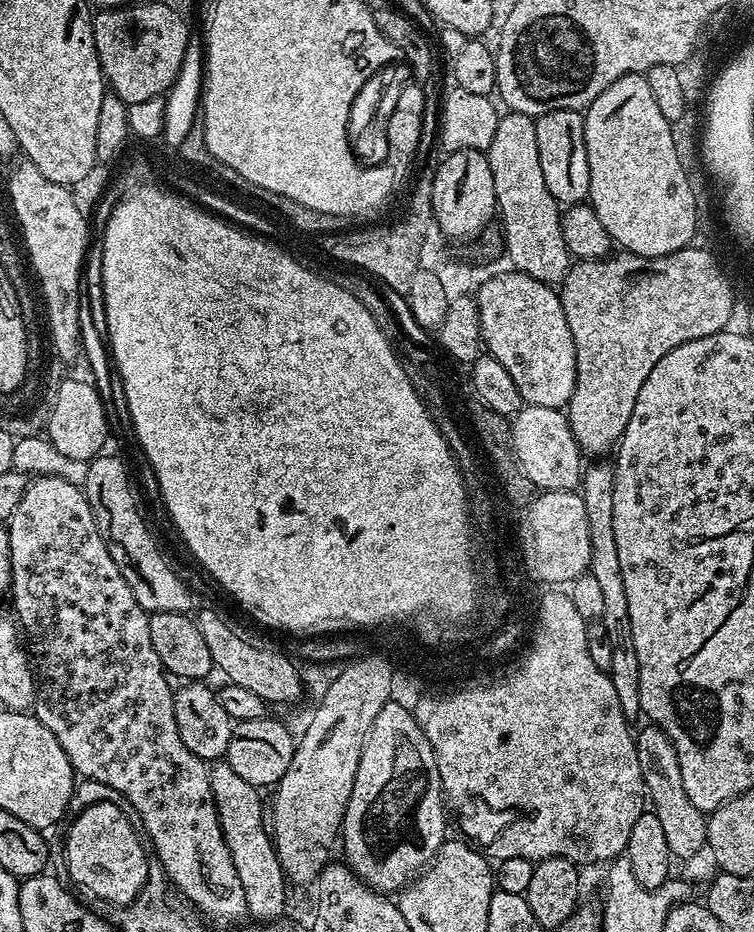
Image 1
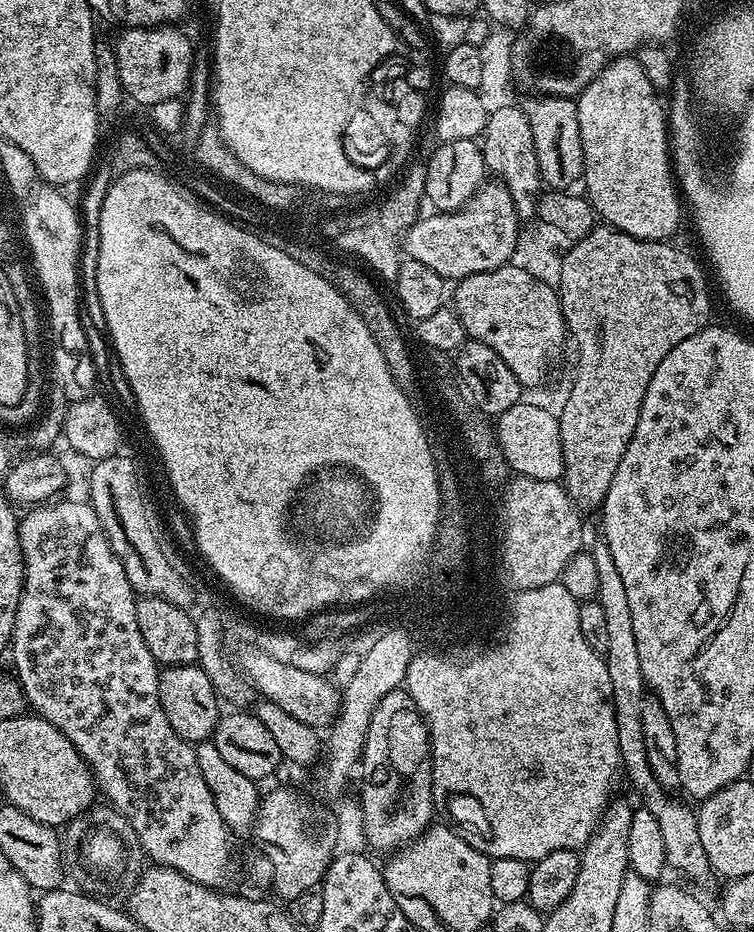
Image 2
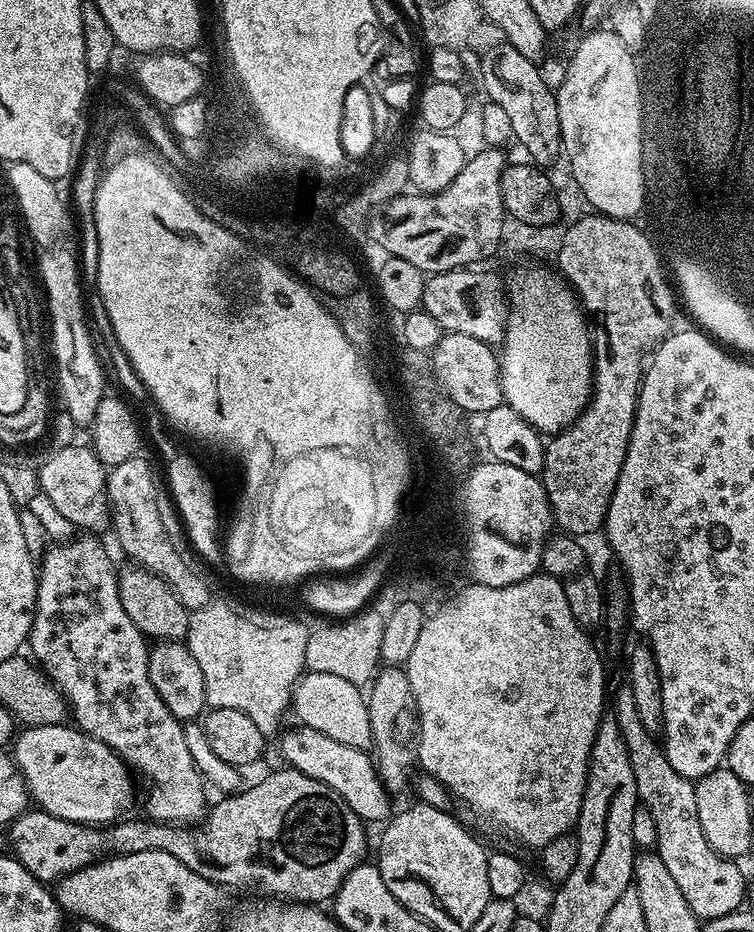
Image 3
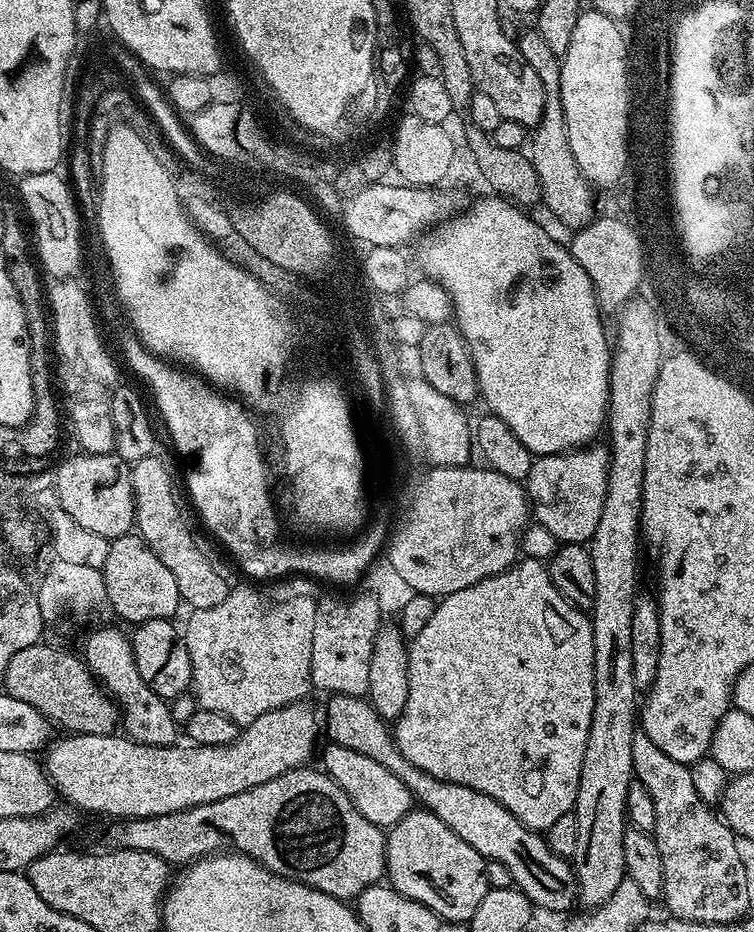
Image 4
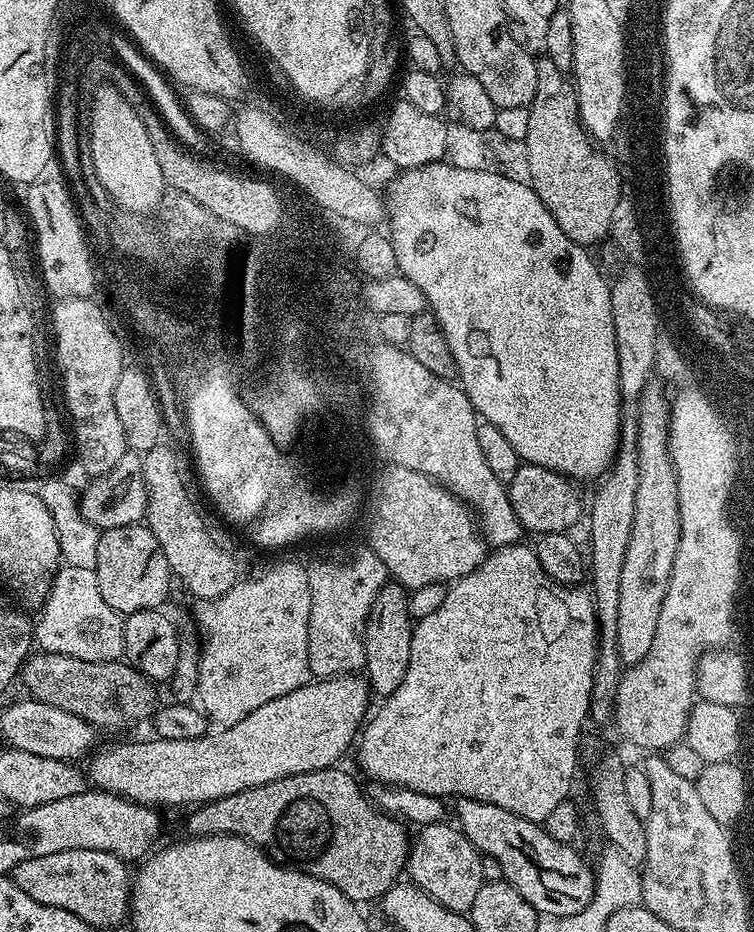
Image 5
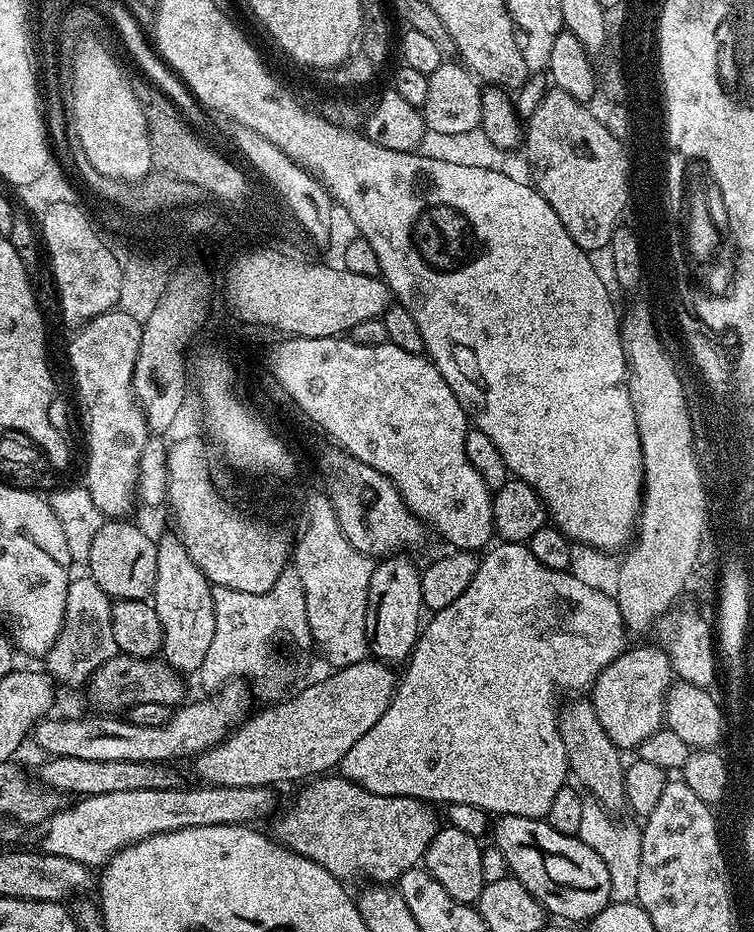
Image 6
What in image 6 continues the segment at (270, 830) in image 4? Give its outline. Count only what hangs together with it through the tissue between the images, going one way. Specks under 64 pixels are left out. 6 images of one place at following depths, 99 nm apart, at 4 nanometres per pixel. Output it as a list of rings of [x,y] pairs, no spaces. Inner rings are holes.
[[[324,774],[309,779],[301,788],[304,789],[289,802],[288,809],[275,817],[274,839],[292,852],[318,862],[322,870],[334,874],[341,882],[356,880],[359,876],[369,876],[372,879],[369,881],[380,886],[399,881],[406,870],[417,867],[423,861],[430,842],[442,827],[437,809],[429,801],[413,796],[374,794],[339,774]]]

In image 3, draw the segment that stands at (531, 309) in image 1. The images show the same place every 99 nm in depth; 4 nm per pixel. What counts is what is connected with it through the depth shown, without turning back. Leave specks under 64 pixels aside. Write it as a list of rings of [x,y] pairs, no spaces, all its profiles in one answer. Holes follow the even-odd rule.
[[[467,266],[450,269],[448,272],[434,272],[427,277],[424,285],[423,311],[428,312],[444,332],[470,334],[493,346],[504,339],[504,328],[508,325],[508,294],[505,281],[499,280],[492,272],[479,272],[479,267]]]

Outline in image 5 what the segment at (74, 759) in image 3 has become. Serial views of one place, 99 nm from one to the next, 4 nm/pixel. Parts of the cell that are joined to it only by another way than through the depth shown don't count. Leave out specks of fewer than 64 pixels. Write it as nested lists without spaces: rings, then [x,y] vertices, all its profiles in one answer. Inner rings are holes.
[[[363,675],[333,676],[330,680],[317,679],[283,694],[280,698],[266,702],[253,713],[246,714],[242,721],[209,731],[208,735],[202,738],[186,738],[182,742],[151,738],[152,740],[136,740],[133,744],[112,744],[104,749],[101,747],[87,761],[89,764],[88,768],[86,767],[86,776],[91,783],[92,780],[96,783],[93,785],[99,791],[114,792],[126,800],[134,801],[135,804],[209,804],[211,800],[221,800],[242,790],[250,790],[254,786],[269,784],[287,776],[339,765],[340,755],[351,744],[353,747],[369,715],[368,696],[370,697],[370,689]]]

